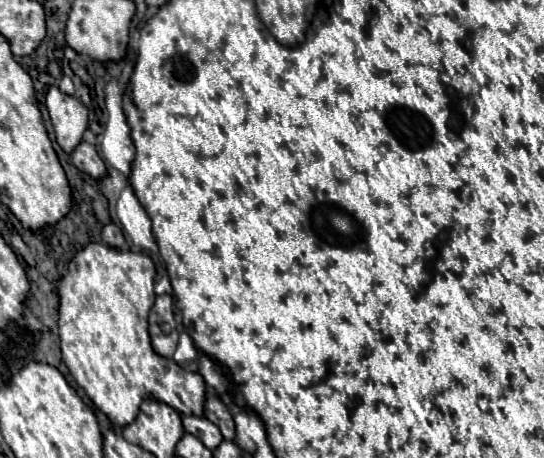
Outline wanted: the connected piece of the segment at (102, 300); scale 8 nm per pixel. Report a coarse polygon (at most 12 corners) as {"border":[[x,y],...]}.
{"border":[[89,242],[57,282],[63,362],[115,426],[203,414],[151,346],[155,264]]}

